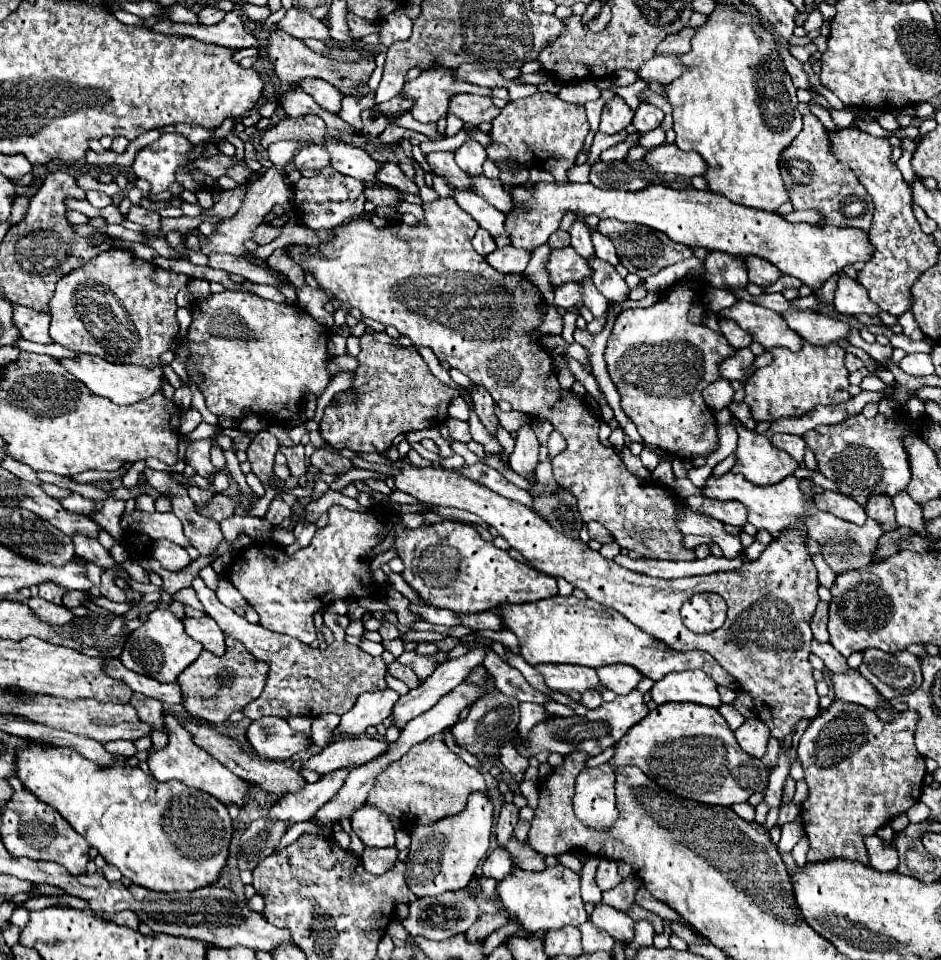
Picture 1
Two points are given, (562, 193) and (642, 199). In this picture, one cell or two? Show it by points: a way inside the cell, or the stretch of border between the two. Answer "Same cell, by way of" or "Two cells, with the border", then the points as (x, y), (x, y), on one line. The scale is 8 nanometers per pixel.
Same cell, by way of (604, 199)

